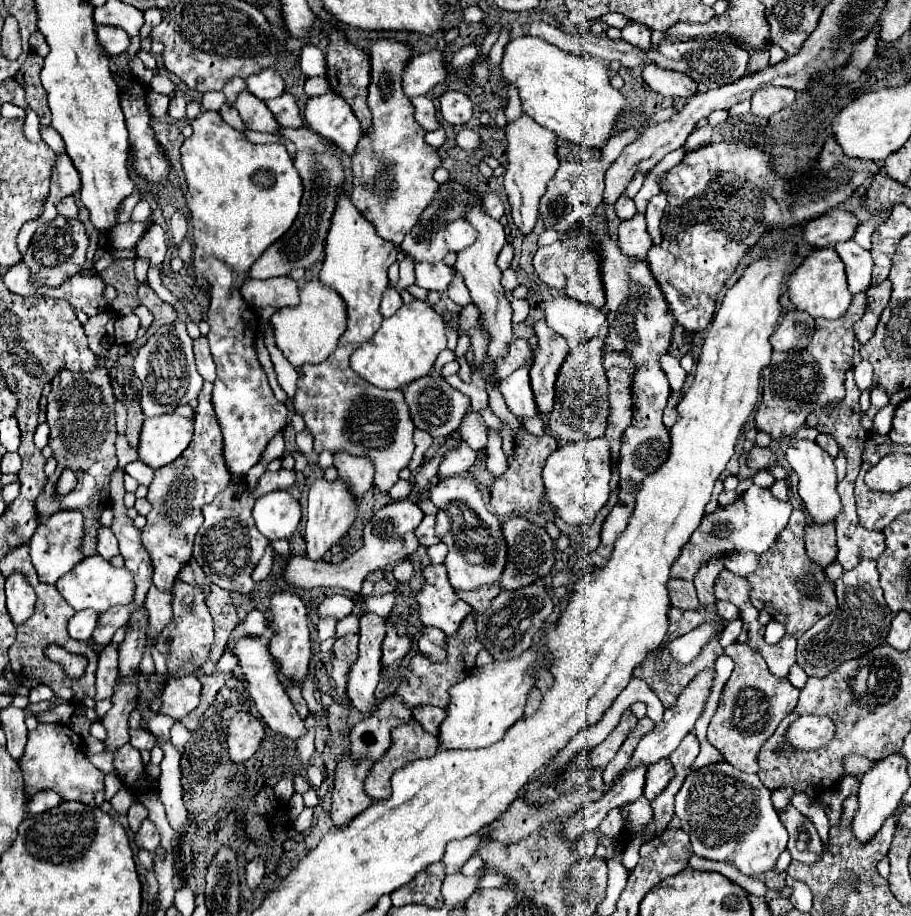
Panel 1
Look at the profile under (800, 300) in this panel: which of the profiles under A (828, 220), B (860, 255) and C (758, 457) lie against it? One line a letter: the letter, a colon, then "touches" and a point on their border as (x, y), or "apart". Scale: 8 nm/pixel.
A: touches (824, 247)
B: touches (844, 270)
C: apart

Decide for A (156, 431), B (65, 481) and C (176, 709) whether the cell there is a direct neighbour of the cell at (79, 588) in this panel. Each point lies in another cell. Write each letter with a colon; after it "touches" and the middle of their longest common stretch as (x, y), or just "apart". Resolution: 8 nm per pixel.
A: apart
B: apart
C: apart

